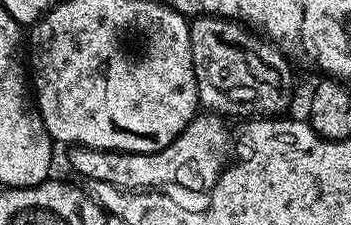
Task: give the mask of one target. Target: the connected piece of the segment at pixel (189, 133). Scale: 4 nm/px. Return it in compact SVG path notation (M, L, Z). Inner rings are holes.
M196 113L182 134L163 150L152 154L130 154L116 150L94 150L88 146L72 146L66 151L67 162L83 180L101 180L122 190L147 192L152 188L167 188L180 182L187 190L210 191L220 174L233 158L233 130L218 114Z

